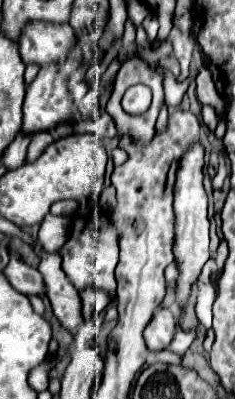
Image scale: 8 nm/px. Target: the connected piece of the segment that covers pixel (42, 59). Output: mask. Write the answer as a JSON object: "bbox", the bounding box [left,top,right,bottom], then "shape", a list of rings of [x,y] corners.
{"bbox":[20,22,74,66],"shape":[[[28,22],[20,34],[20,56],[22,60],[28,62],[38,62],[40,66],[50,64],[50,62],[62,62],[70,48],[74,44],[74,30],[70,24],[52,24],[52,22]]]}

